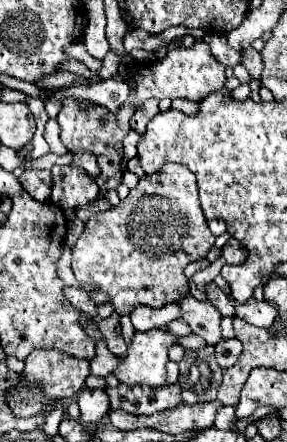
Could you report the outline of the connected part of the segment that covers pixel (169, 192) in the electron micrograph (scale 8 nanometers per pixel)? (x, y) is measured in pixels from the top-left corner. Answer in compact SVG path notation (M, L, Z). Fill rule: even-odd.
M165 165L165 171L159 177L141 177L137 187L113 209L93 215L79 235L73 251L73 273L81 283L95 283L101 291L111 297L115 313L131 313L135 305L163 307L175 303L189 293L189 283L183 273L185 265L199 261L213 247L215 237L207 227L203 211L199 207L197 181L191 171L181 165ZM141 245L155 245L157 253L141 249Z

